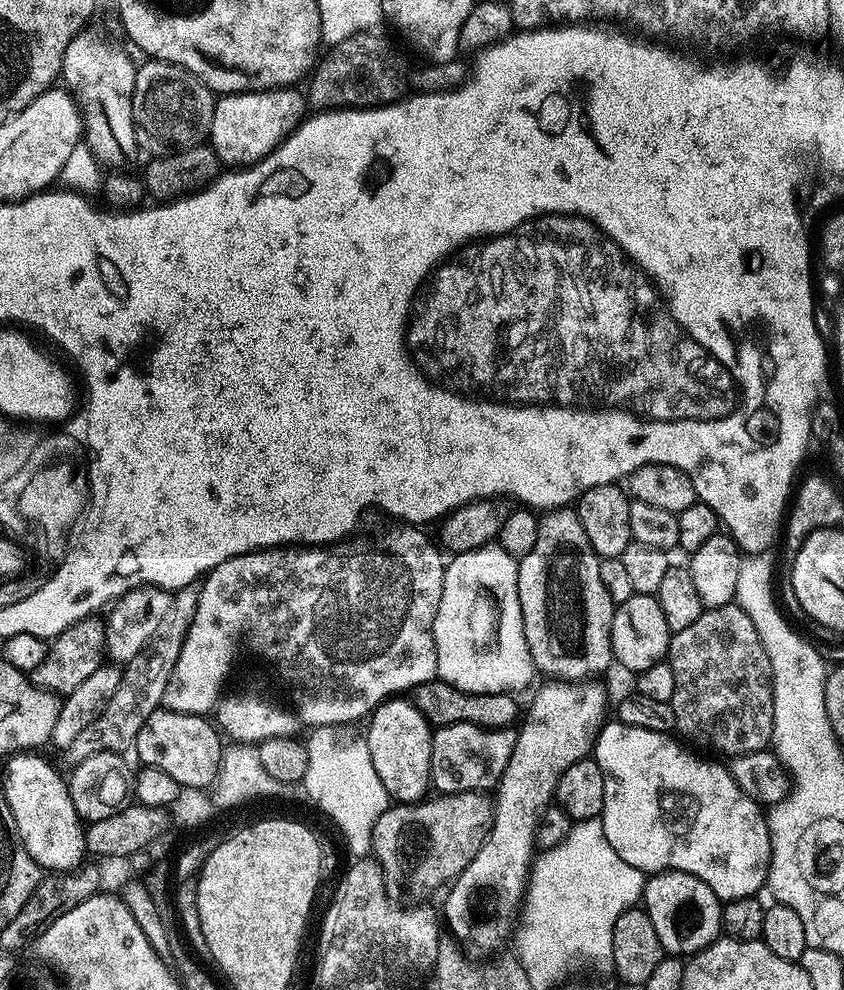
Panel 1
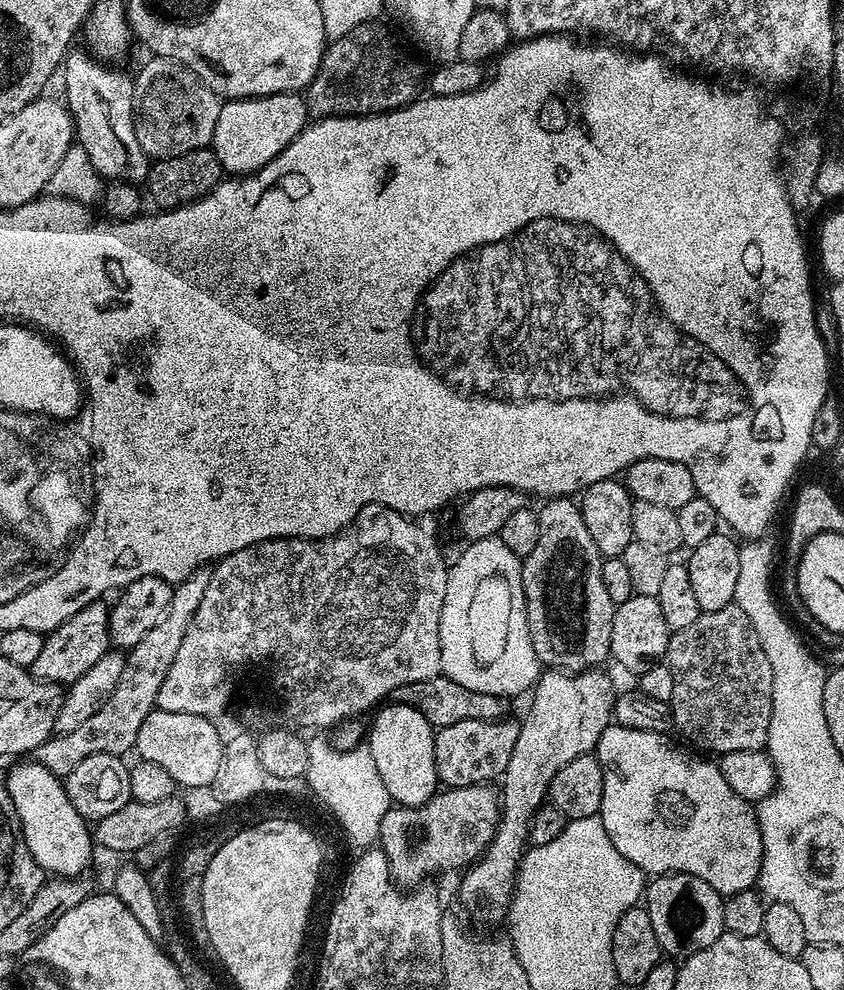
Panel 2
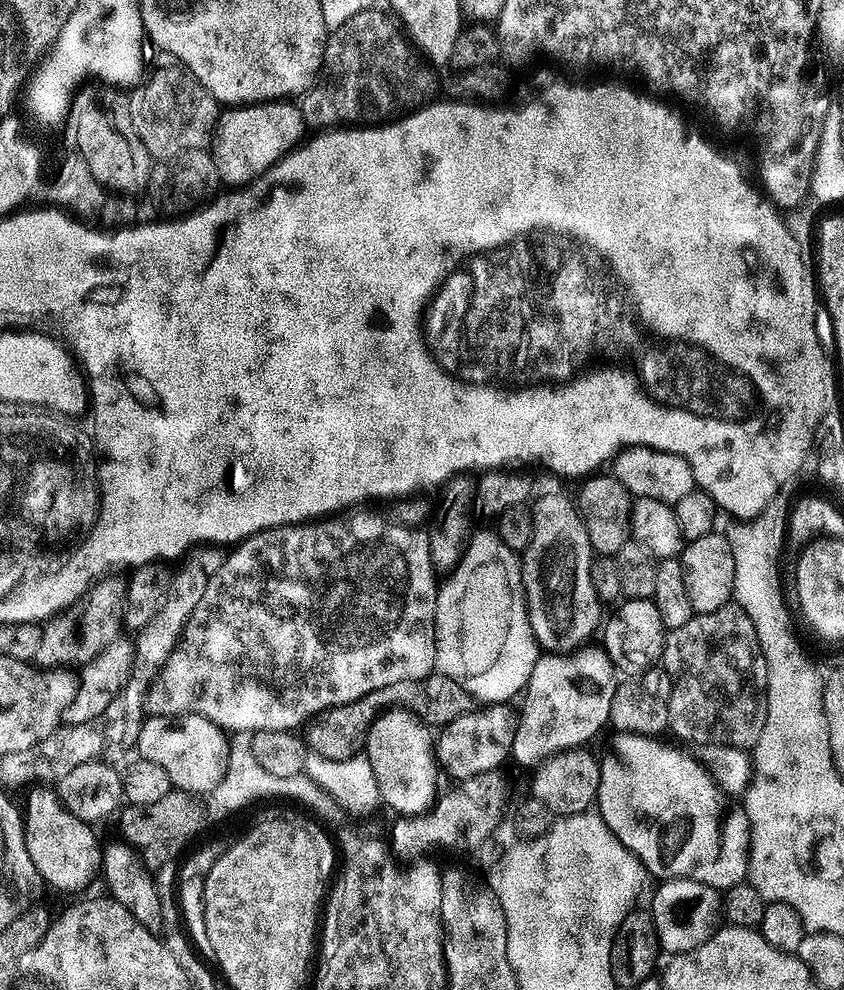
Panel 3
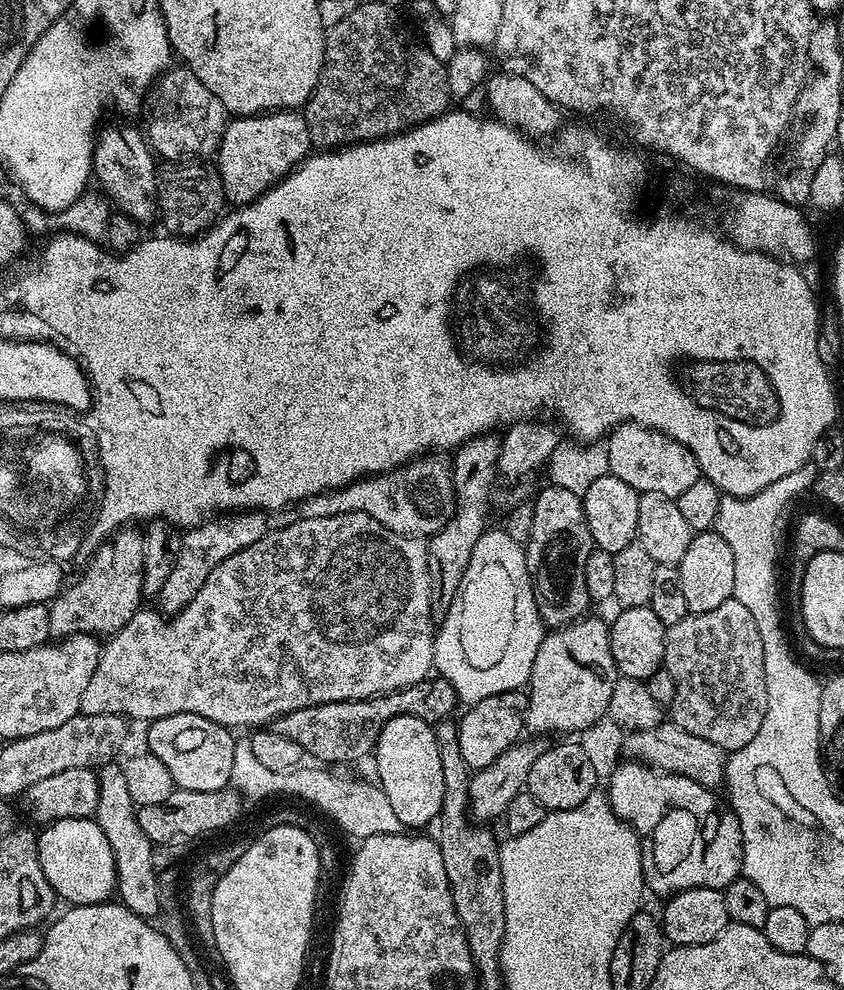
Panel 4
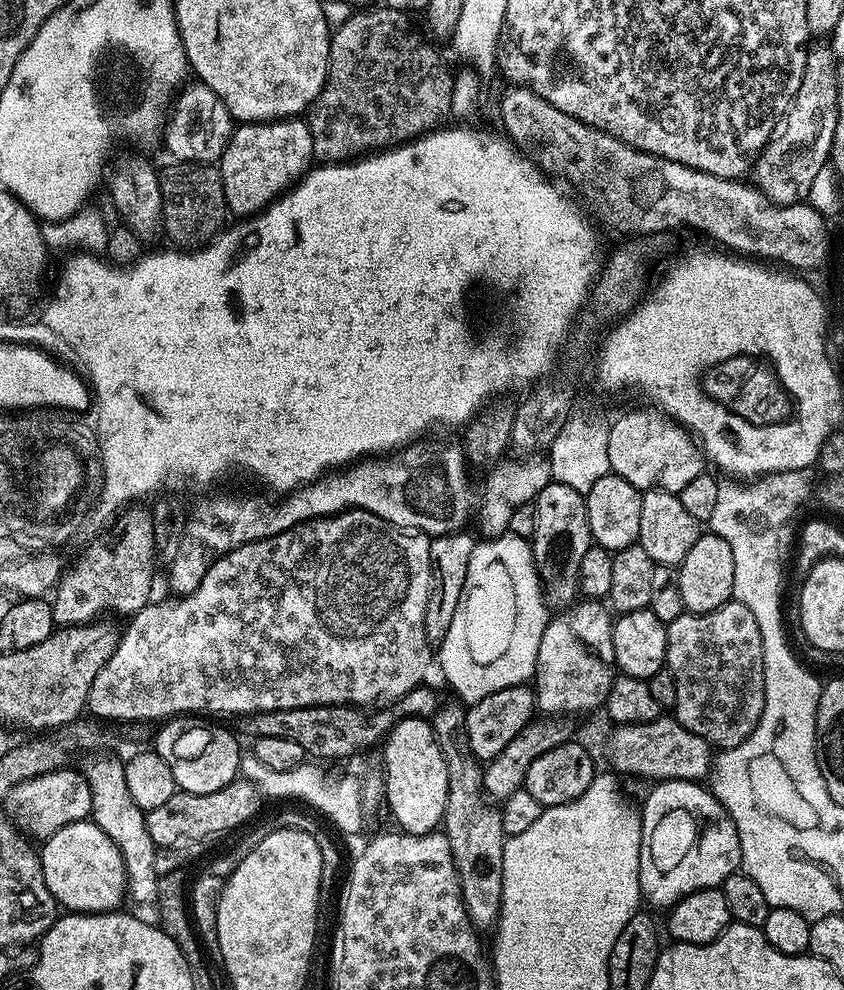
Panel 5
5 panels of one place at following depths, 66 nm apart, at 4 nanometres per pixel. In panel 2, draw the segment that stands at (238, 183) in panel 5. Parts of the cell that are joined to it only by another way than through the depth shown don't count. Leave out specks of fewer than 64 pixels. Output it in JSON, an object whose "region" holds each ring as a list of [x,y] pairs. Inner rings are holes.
{"region":[[[283,92],[273,96],[252,96],[249,100],[228,100],[221,103],[210,149],[225,173],[236,178],[251,176],[299,138],[309,120],[308,108],[300,94]]]}

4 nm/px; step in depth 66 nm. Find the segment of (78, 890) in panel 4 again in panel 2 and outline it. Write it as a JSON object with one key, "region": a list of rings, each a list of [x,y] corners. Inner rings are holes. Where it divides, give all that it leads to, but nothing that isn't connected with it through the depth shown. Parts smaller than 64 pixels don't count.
{"region":[[[29,762],[14,769],[6,781],[8,795],[12,798],[12,805],[16,811],[16,816],[20,819],[20,835],[23,836],[30,854],[38,862],[38,866],[44,869],[45,873],[56,878],[76,878],[88,868],[88,863],[92,860],[94,853],[94,841],[90,831],[89,821],[74,810],[70,798],[66,794],[63,783],[52,775],[50,770],[46,770],[43,764]]]}

